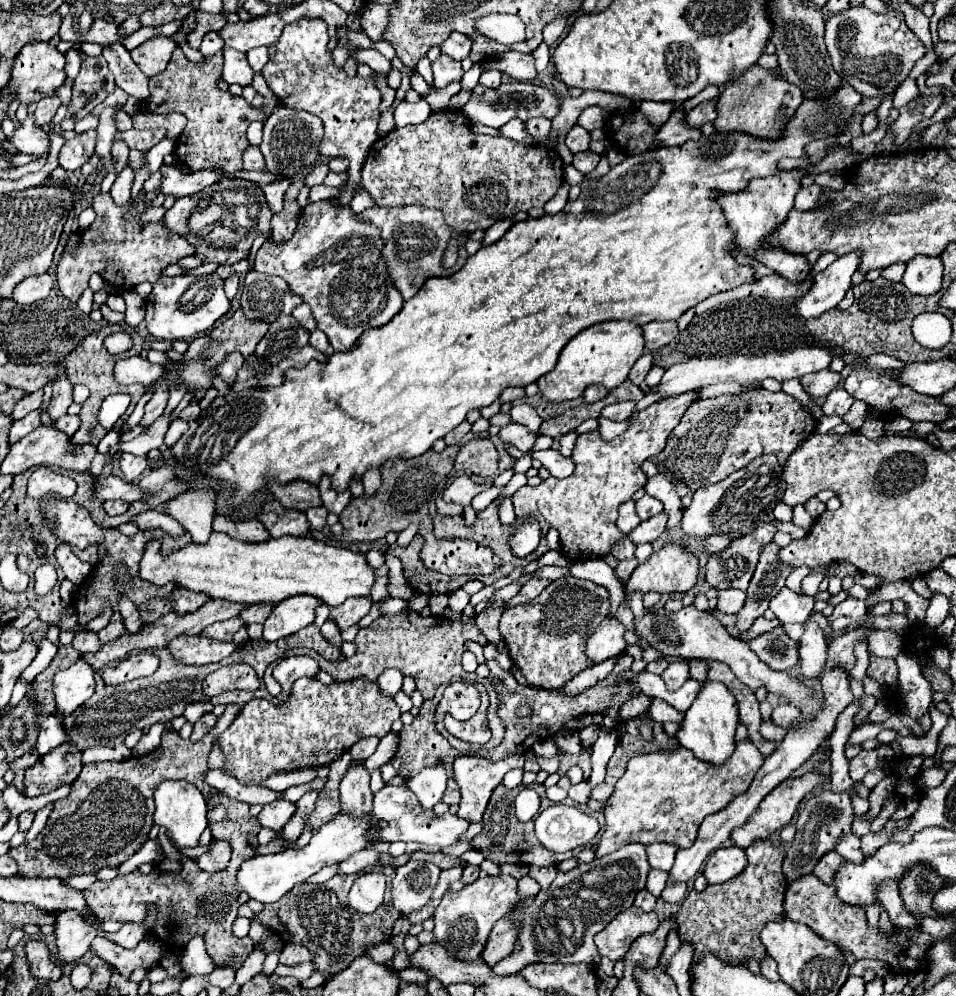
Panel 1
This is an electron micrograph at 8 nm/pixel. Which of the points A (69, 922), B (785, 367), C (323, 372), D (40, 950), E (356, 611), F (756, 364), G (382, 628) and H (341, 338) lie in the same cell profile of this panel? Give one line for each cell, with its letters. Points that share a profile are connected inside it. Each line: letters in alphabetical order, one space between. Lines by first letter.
A
B F
C
D
E
G
H

